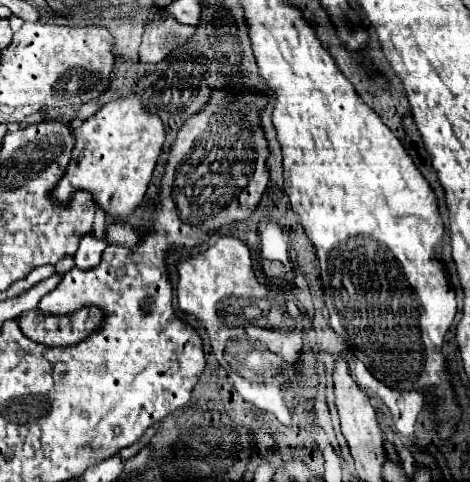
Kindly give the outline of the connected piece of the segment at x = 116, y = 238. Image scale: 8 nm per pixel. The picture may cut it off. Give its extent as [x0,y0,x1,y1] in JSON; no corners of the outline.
[106,222,140,248]

